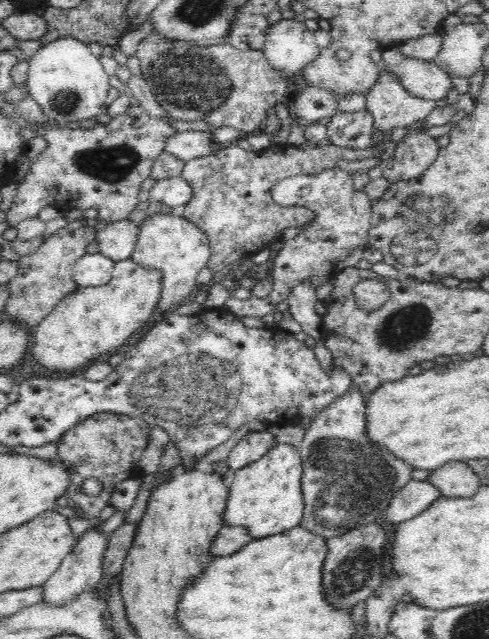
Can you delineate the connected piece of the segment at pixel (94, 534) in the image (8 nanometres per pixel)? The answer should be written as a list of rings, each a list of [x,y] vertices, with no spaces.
[[[98,528],[88,529],[81,535],[71,553],[65,557],[62,565],[54,572],[49,580],[42,585],[42,603],[46,605],[67,605],[73,603],[81,593],[89,591],[97,585],[105,575],[103,566],[104,553],[108,544],[109,536],[104,535]]]

